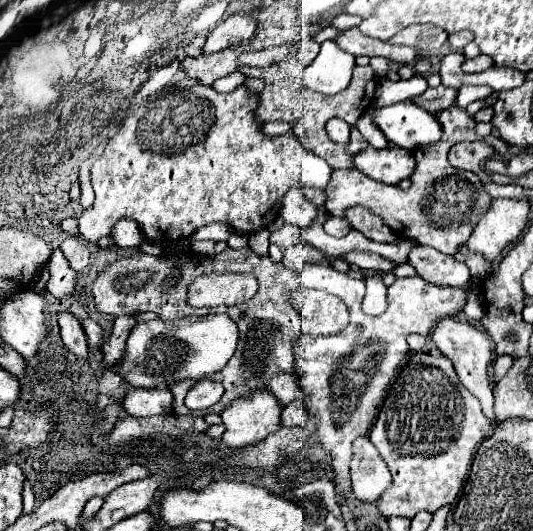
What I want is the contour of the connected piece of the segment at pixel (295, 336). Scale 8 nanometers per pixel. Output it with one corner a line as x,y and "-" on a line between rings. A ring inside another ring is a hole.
313,264
313,277
311,278
310,288
318,290
318,292
326,292
326,294
334,294
338,296
346,306
348,306
348,312
350,312
350,324
346,330
340,332
340,338
338,336
310,336
310,334
301,335
301,320
300,314
297,310
286,310
286,316
278,316
278,324
282,324
284,332
286,332
286,340
278,342
276,344
276,368
278,372
275,373
288,373
294,376
298,376
298,384
300,384
300,390
304,394
304,402
306,406
318,414
318,438
322,440
324,444
324,450
332,456
332,466
334,466
334,472
336,472
336,482
346,488
350,486
350,458
352,458
352,440
360,434
368,434
372,422
374,422
374,416
378,412
378,408
382,406
384,402
384,396
388,392
388,386
394,382
396,374
400,372
400,366
408,354
408,342
406,342
406,336
410,332
416,332
416,334
422,334
422,336
428,336
428,332
434,328
434,324
442,318
450,318
450,316
456,316
464,304
466,304
466,292
460,290
460,288
438,288
438,286
432,286
428,282
424,282
422,278
414,276
414,278
398,278
390,288
388,288
388,310
382,314
382,316
366,316
360,308
362,304
362,296
364,296
364,282
362,278
350,278
348,274
342,274
342,272
336,272
332,266
-
336,364
340,364
340,380
332,380
332,374
334,374
334,368

